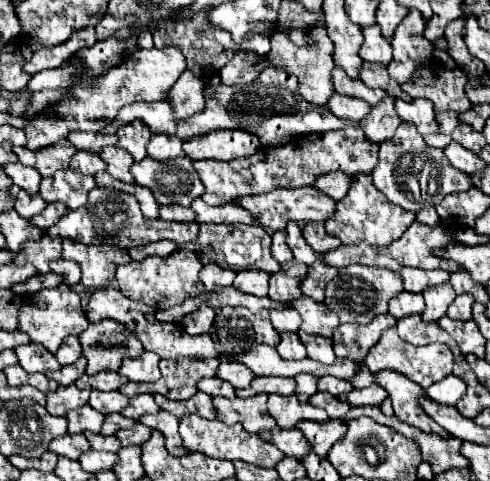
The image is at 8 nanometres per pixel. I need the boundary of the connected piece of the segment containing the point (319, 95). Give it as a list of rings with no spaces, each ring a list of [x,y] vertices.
[[[324,24],[316,26],[316,28],[310,32],[310,38],[316,40],[314,46],[298,48],[298,46],[294,46],[294,44],[290,42],[288,32],[274,32],[272,38],[270,38],[270,40],[272,40],[272,50],[270,50],[268,58],[270,58],[270,62],[274,62],[276,66],[284,68],[286,72],[290,72],[290,74],[294,74],[294,76],[298,78],[298,82],[300,82],[300,88],[298,88],[298,90],[300,90],[300,96],[302,96],[304,100],[308,100],[308,102],[312,102],[312,104],[318,104],[318,106],[324,106],[324,104],[330,100],[330,96],[334,94],[334,86],[332,86],[332,80],[330,80],[330,74],[332,74],[332,70],[334,70],[334,60],[332,60],[332,50],[334,50],[334,46],[332,46],[332,40],[330,40],[328,34],[326,34]]]

